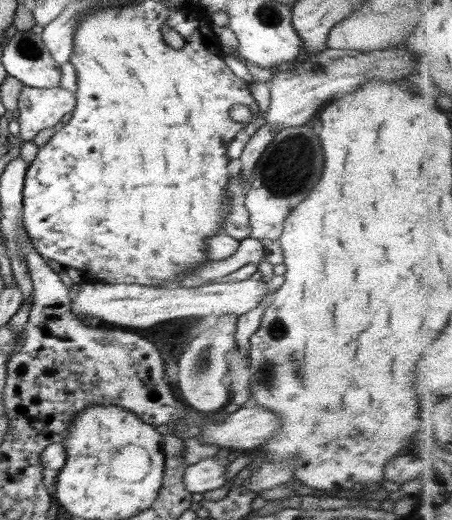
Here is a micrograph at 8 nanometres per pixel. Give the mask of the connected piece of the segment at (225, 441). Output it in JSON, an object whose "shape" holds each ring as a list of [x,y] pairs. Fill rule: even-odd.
{"shape":[[[244,406],[230,414],[224,421],[213,422],[212,419],[204,417],[201,439],[205,443],[217,445],[222,449],[230,449],[230,451],[256,451],[257,447],[268,441],[268,438],[271,438],[279,430],[280,424],[279,415],[268,408]]]}

